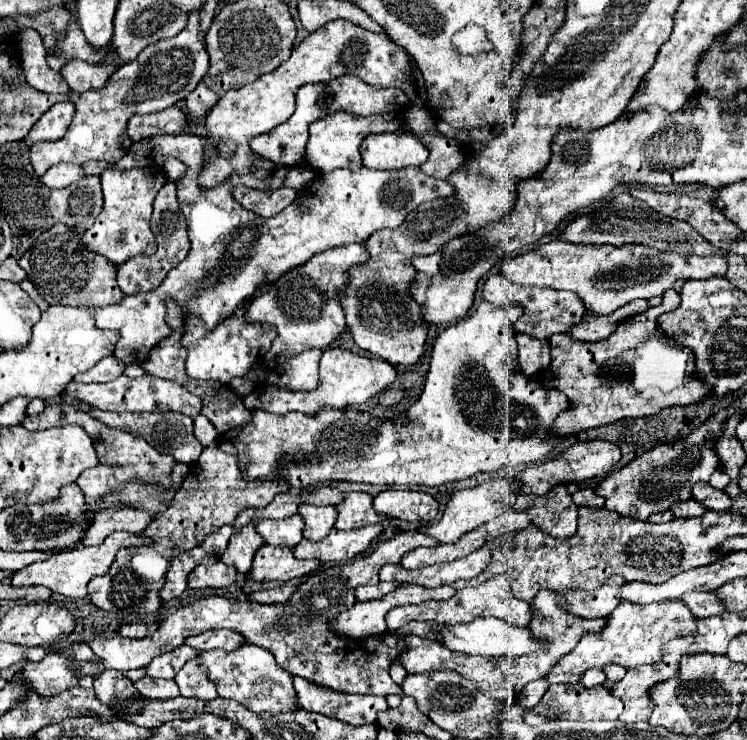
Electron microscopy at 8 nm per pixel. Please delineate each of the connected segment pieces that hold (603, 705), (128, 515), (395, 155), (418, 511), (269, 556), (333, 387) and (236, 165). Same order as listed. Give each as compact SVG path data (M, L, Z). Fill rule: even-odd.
M559 683L549 687L533 711L549 719L617 719L623 711L623 703L605 685L589 689L581 683Z
M122 505L117 509L105 507L95 513L95 519L83 539L85 545L101 543L113 531L129 531L129 533L143 533L145 527L153 521L153 517L143 509L132 509Z
M405 127L393 133L369 135L361 143L363 165L369 169L405 169L427 161L427 147Z
M381 491L373 497L373 507L377 513L403 521L431 521L437 515L437 501L425 491Z
M263 545L253 559L253 569L249 577L255 581L289 581L295 577L305 577L321 569L319 559L301 561L293 555L291 547Z
M327 347L321 357L321 381L317 391L309 393L291 393L275 386L257 386L253 393L249 393L243 403L247 409L263 409L269 413L289 413L289 411L301 411L305 415L317 415L325 407L333 407L337 411L343 411L347 407L361 405L369 401L373 395L387 391L397 377L397 367L377 359L377 357L361 357L353 355L345 349L331 349Z
M329 21L317 33L309 33L295 49L293 55L281 63L275 71L261 75L257 81L243 85L241 89L227 91L207 113L205 139L209 145L205 147L205 165L199 175L199 187L213 189L231 175L247 175L253 173L255 161L259 155L251 149L251 139L263 135L277 125L285 123L295 111L295 93L305 83L331 81L345 73L353 73L361 77L365 83L375 87L401 87L411 103L425 105L427 93L419 67L413 63L411 55L397 47L387 35L377 35L365 31L349 21ZM219 143L233 143L235 149L229 157L223 157L217 151Z

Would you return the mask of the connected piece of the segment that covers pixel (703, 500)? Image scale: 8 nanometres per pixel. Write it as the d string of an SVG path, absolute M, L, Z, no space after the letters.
M699 481L693 485L693 499L711 511L729 511L731 509L731 497L725 491L719 491L705 481Z

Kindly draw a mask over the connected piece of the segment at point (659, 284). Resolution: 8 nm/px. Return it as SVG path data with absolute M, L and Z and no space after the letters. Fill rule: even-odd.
M549 241L533 251L507 259L503 265L503 275L511 283L573 291L585 303L585 309L593 311L593 315L609 315L615 309L635 299L659 297L663 295L663 291L671 289L675 281L679 279L709 279L711 275L725 275L725 271L727 271L727 261L719 253L699 257L699 255L681 255L677 251L655 251L655 249L647 249L641 245L613 247L613 245L581 245L581 243L569 243L569 241Z

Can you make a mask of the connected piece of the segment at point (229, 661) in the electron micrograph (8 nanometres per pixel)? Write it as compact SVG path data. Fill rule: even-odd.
M245 643L237 651L203 651L197 655L197 663L207 671L211 683L215 683L219 697L235 699L249 711L291 711L297 707L293 689L293 675L275 663L271 651Z

